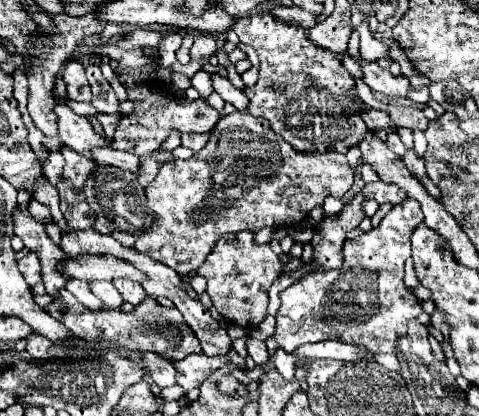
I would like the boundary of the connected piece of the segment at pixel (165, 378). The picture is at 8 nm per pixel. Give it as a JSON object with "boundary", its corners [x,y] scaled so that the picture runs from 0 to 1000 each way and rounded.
{"boundary":[[[301,851],[296,861],[296,875],[305,875],[305,889],[317,909],[317,918],[330,928],[330,933],[351,933],[351,928],[363,928],[367,923],[367,889],[359,885],[363,875],[330,851]]]}

